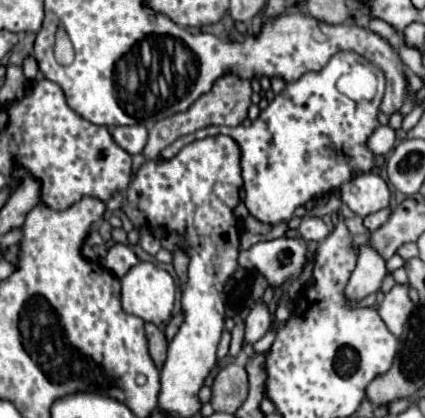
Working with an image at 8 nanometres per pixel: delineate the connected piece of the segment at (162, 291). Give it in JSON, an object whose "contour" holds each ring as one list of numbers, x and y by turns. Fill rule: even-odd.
{"contour":[[141,261,135,267,131,267,127,271,127,275,121,279,123,311,129,315,135,315,135,317,141,317,143,321,149,321,153,325,161,325,161,323,169,321,173,305,175,305,175,293,177,293,177,289,175,289,173,277,165,269,161,269,153,263,147,263,147,261]]}

